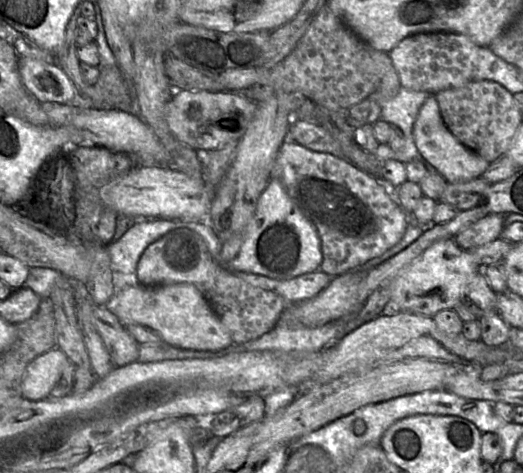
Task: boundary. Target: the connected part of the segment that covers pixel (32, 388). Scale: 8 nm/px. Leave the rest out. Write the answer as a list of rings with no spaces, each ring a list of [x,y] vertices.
[[[51,349],[30,362],[22,380],[22,397],[39,401],[48,397],[68,364],[65,353]]]

